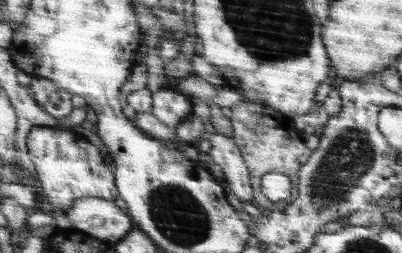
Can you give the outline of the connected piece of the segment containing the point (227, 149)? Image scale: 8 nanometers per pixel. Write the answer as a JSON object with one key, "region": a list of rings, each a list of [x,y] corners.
{"region":[[[208,127],[205,138],[212,145],[211,152],[205,158],[221,166],[232,198],[236,202],[249,201],[254,204],[255,190],[252,188],[251,174],[234,138],[227,138],[211,127]]]}

